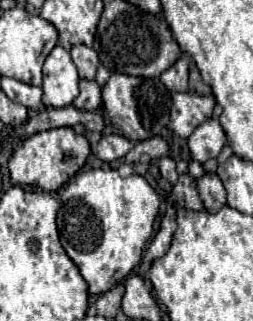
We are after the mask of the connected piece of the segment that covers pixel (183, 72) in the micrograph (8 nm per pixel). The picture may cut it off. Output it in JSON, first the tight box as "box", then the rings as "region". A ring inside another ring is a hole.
{"box":[161,55,189,91],"region":[[[183,55],[171,69],[167,69],[161,75],[163,85],[169,91],[187,91],[187,83],[189,83],[189,57]]]}

